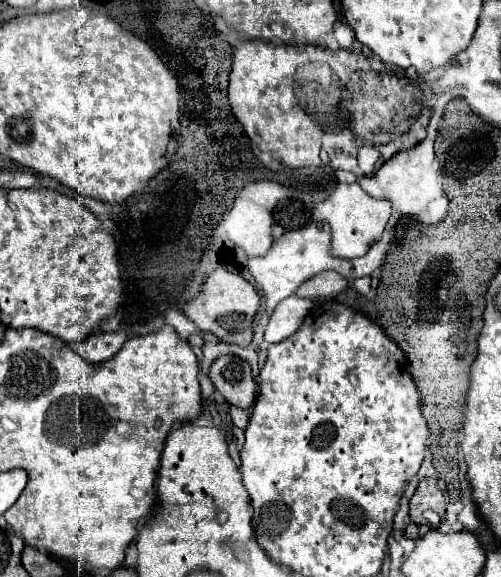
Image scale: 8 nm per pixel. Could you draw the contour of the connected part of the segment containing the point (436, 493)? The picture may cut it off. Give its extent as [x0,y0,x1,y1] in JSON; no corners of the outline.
[409,479,445,525]

